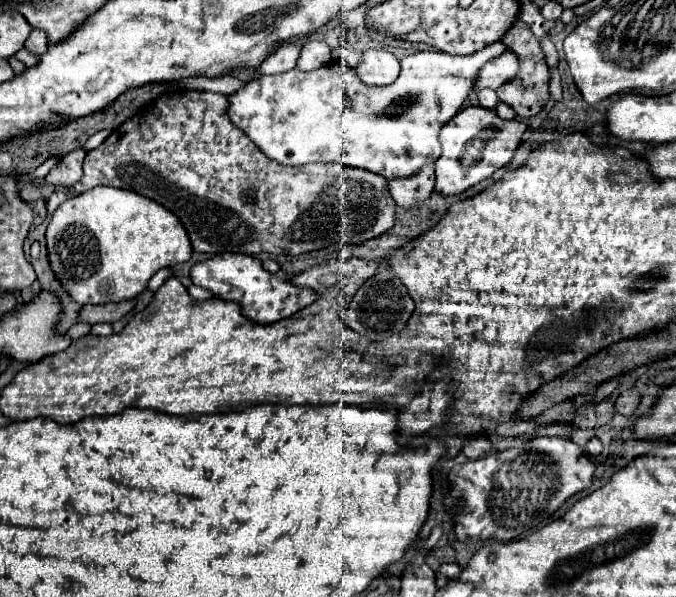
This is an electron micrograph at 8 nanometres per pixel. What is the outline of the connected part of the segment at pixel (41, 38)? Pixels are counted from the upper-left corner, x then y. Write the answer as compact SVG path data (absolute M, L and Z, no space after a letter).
M31 30L25 46L27 46L27 50L29 50L31 54L35 54L35 56L39 58L39 56L43 56L43 54L47 52L49 42L47 42L47 36L45 36L41 30Z

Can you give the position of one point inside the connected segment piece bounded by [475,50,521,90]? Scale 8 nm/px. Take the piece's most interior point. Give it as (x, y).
(497, 72)

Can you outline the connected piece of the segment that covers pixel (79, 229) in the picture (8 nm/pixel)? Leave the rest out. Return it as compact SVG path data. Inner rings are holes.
M97 186L85 194L65 200L53 214L47 228L47 256L55 278L77 304L107 304L133 300L145 290L149 278L161 270L191 258L191 242L179 218L167 208L137 192Z

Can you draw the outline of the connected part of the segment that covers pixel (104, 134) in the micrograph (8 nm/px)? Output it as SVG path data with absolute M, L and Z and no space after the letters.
M101 130L98 133L94 134L85 142L85 144L82 146L84 150L90 151L95 148L97 148L99 145L101 145L109 136L111 132L108 130Z

